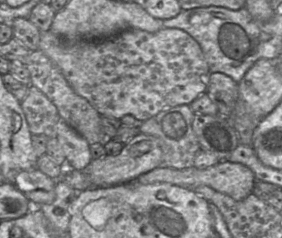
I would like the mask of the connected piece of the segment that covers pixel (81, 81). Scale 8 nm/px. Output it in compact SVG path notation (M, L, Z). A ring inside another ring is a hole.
M163 27L156 33L134 29L110 39L78 42L67 42L47 30L41 32L38 49L60 69L75 93L85 98L100 115L119 120L125 115L133 115L143 122L166 108L190 105L207 92L211 73L197 41L176 28Z

